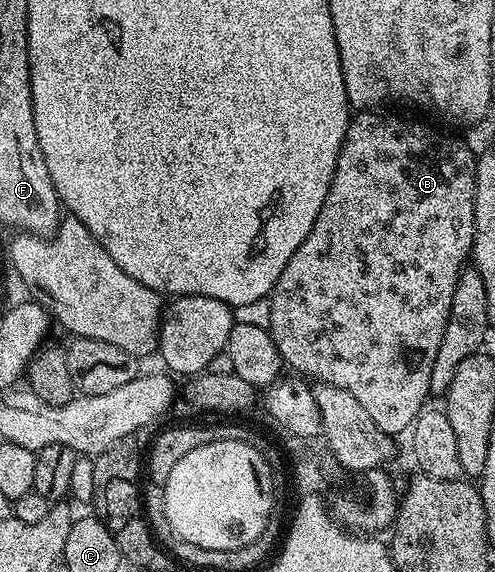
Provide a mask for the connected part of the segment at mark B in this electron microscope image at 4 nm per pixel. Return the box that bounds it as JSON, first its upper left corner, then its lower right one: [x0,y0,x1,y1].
[268,110,478,437]

